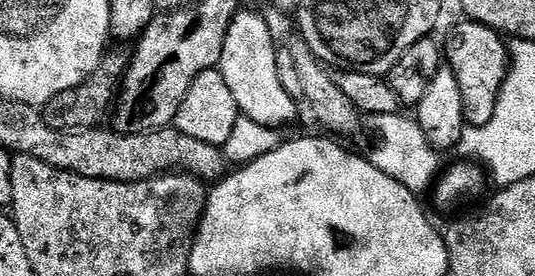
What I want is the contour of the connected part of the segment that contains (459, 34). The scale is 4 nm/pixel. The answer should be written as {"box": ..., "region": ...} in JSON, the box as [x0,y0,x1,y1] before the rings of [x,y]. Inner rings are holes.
{"box":[444,18,510,128],"region":[[[469,18],[463,21],[463,24],[458,24],[451,30],[450,37],[444,43],[444,60],[459,83],[465,123],[471,128],[479,128],[492,119],[492,114],[496,114],[496,102],[502,84],[506,81],[510,57],[503,37],[493,28]]]}

